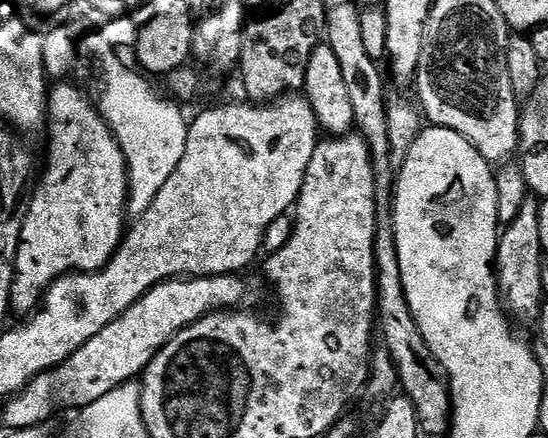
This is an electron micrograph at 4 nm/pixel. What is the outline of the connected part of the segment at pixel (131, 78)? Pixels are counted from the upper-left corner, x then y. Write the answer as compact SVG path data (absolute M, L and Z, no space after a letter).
M110 54L104 55L102 70L102 95L96 98L96 105L103 120L108 124L108 128L116 136L126 157L126 171L130 173L128 214L131 219L135 219L144 212L148 212L148 204L152 204L152 200L156 200L156 192L160 192L160 188L164 188L168 176L172 176L172 172L176 172L176 164L180 164L180 160L184 156L184 144L188 144L188 132L186 131L188 118L182 115L180 107L165 102L150 87L151 79L149 77L143 76L137 69L129 70L120 59L113 58Z

